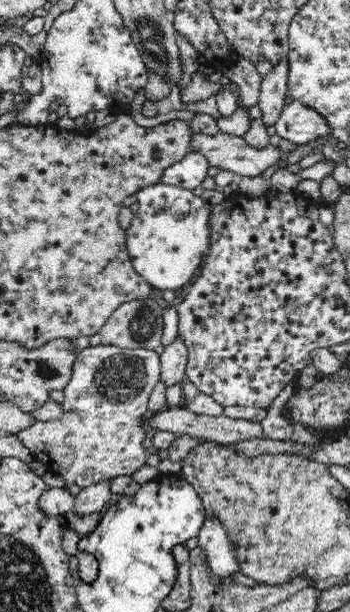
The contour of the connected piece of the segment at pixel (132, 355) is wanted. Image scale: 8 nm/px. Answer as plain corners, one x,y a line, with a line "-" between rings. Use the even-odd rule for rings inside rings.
113,344
89,346
76,354
72,379
63,389
66,398
61,404
64,409
62,418
56,421
40,421
22,431
18,431
18,440
28,447
47,470
62,475
66,482
85,488
100,482
106,482
118,475
132,475
142,466
146,466
149,457
144,447
146,429
144,420
148,411
150,394
161,377
161,359
154,350
122,349

